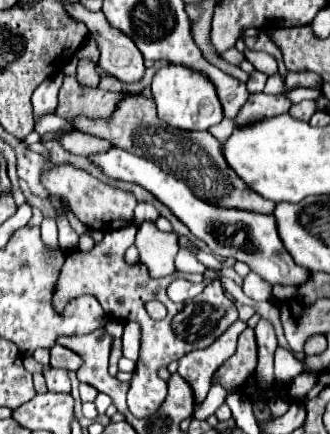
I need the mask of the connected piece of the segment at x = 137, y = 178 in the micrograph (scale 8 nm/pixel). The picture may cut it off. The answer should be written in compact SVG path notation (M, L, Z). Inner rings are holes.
M111 147L105 153L89 155L89 161L93 161L93 165L97 165L101 169L101 173L107 175L109 179L141 185L155 199L159 199L165 207L169 207L171 213L183 225L187 225L189 231L197 239L201 239L215 255L221 255L221 257L233 255L237 261L247 263L251 267L251 271L255 271L267 283L271 283L271 285L275 285L275 283L281 283L281 285L303 285L303 281L309 279L309 271L299 267L299 265L295 265L293 257L285 251L285 247L283 247L283 243L279 239L273 215L209 205L207 201L195 197L195 193L191 193L191 189L187 189L185 181L179 181L179 179L171 177L169 173L159 169L153 161L137 157L137 155L133 155L129 151L123 151L119 147Z

